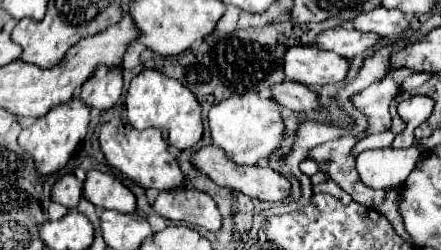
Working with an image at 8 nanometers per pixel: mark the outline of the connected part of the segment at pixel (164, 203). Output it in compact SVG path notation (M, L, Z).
M179 187L177 191L161 191L151 205L155 213L175 223L189 223L217 231L221 227L221 213L215 201L193 187Z

